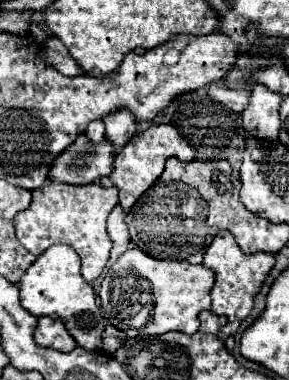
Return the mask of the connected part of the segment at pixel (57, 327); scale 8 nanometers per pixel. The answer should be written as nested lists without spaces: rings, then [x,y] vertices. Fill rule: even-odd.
[[[51,317],[39,319],[39,325],[35,329],[35,343],[41,347],[51,347],[51,349],[63,351],[63,353],[69,353],[77,347],[75,339],[69,335],[63,321],[51,319]]]

